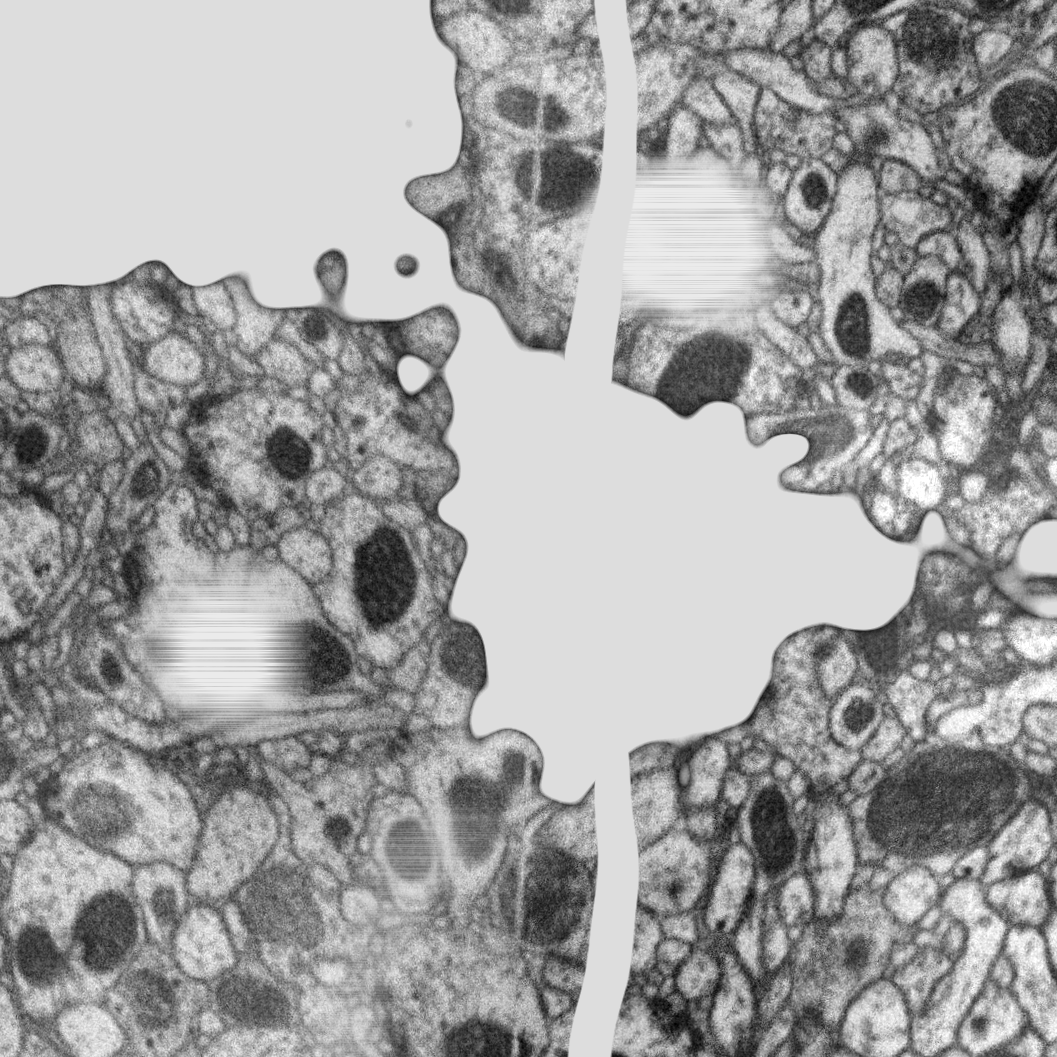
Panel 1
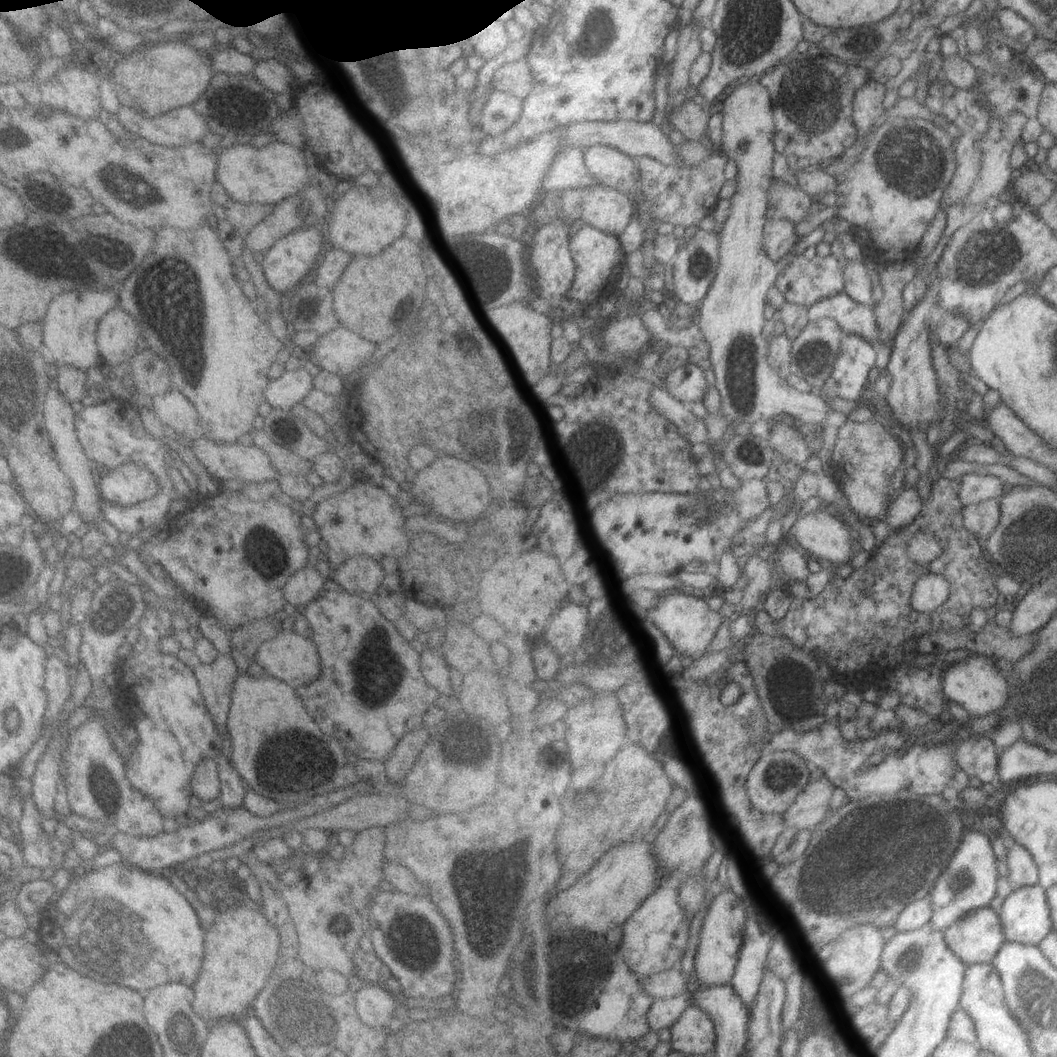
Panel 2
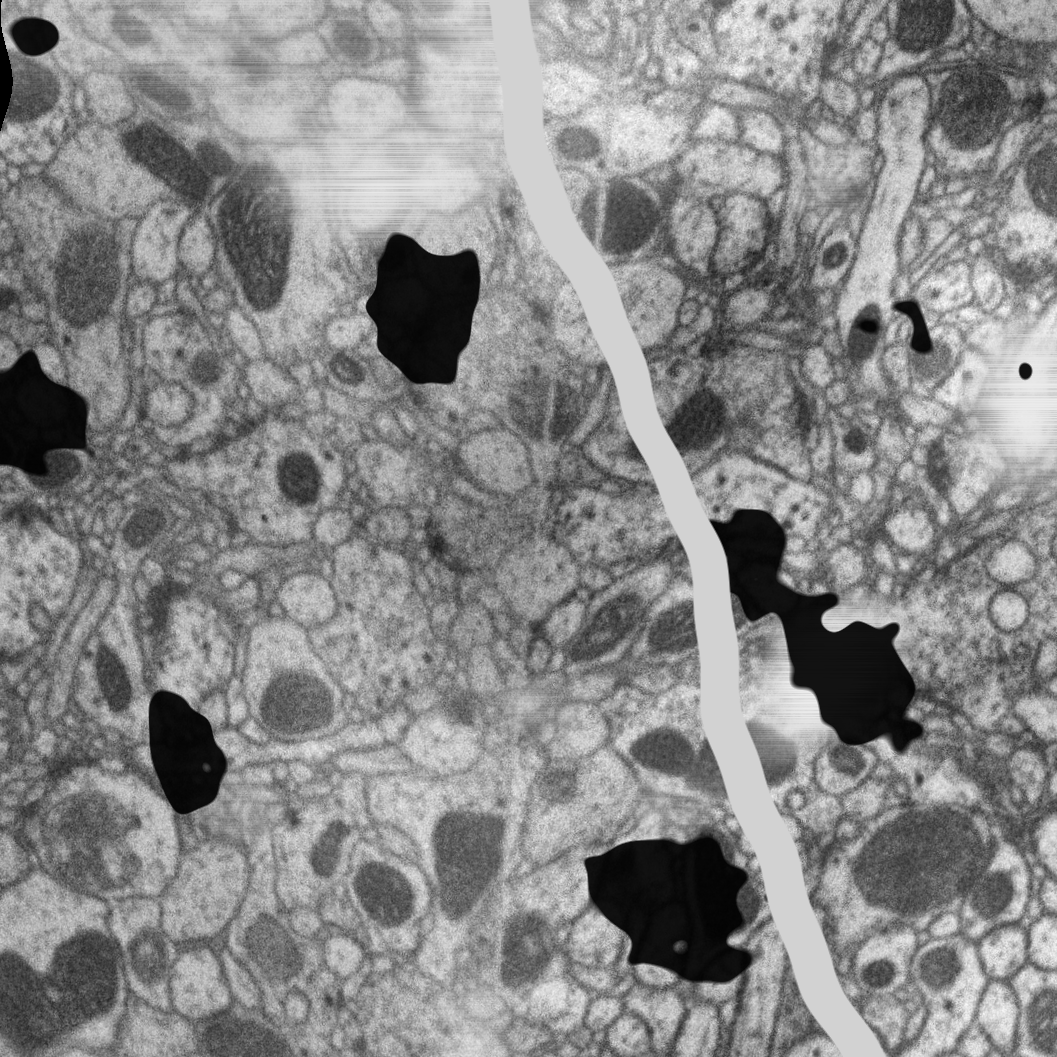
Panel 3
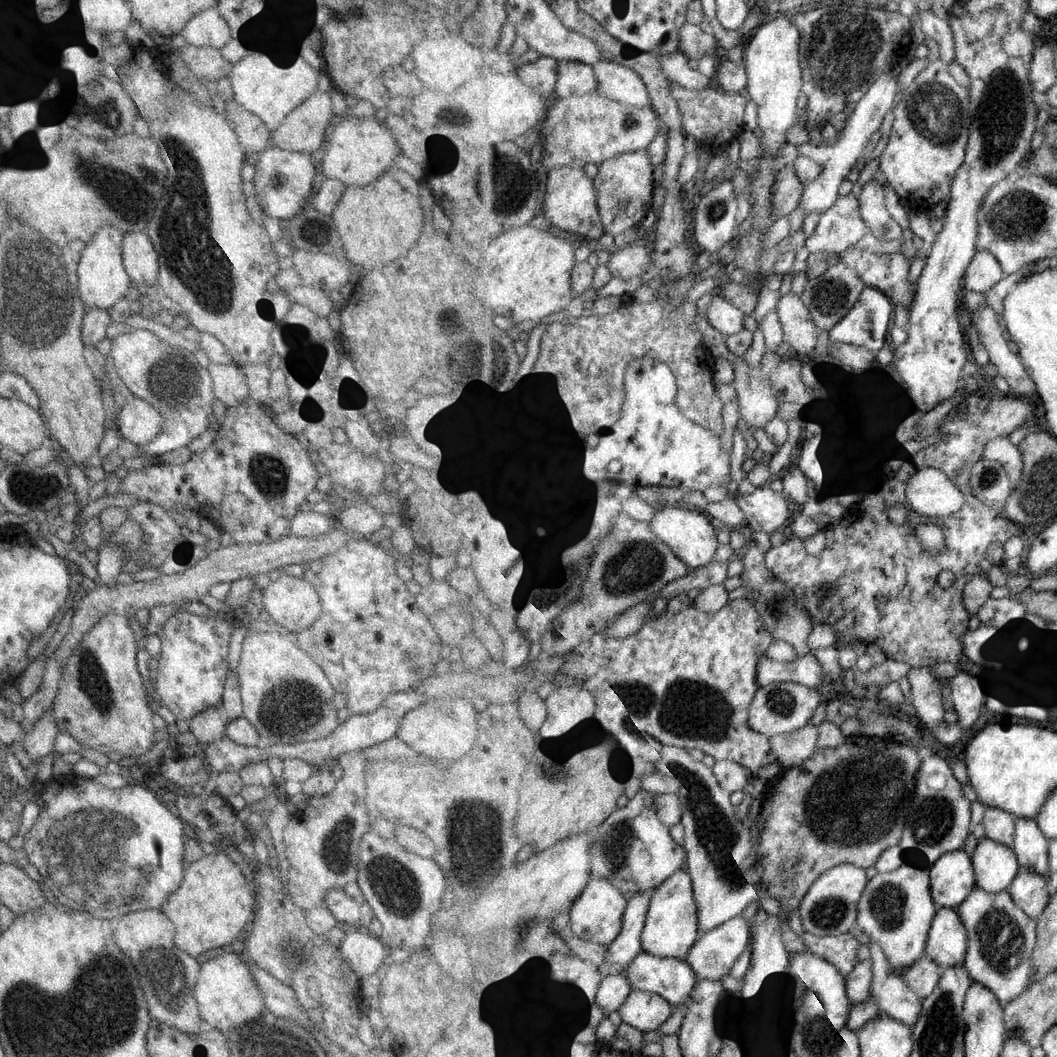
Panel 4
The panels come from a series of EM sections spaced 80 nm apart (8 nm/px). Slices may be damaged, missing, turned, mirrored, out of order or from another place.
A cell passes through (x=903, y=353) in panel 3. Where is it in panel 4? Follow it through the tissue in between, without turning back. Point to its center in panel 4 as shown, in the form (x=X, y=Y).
(x=801, y=333)

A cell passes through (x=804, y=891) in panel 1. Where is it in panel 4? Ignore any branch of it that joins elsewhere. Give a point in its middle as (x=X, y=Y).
(x=719, y=951)

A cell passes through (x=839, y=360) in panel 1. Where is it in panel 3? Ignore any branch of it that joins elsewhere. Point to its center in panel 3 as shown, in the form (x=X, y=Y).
(x=865, y=304)

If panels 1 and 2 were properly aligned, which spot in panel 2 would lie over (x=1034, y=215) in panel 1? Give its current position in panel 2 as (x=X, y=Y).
(x=926, y=259)

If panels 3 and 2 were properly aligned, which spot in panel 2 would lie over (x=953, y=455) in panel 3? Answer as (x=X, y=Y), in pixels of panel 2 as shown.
(x=847, y=449)

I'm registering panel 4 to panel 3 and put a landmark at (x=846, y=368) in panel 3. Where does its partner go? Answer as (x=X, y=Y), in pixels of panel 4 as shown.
(x=748, y=313)

